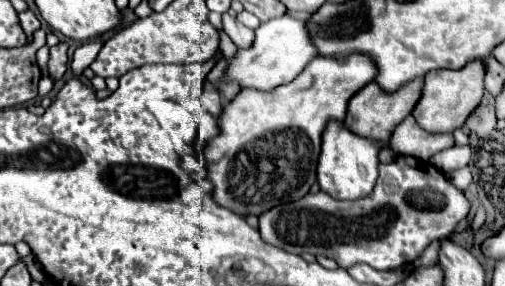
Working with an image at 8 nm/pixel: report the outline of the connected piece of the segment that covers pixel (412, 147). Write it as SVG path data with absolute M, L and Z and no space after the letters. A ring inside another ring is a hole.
M409 115L405 121L401 121L389 141L389 147L397 155L411 155L421 161L429 161L435 153L453 147L453 135L451 133L429 133L417 125L417 121Z

